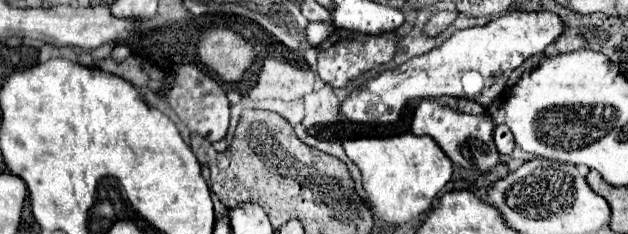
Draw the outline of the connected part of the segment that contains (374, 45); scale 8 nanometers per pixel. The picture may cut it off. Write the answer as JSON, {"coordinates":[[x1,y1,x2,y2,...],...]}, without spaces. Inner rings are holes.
{"coordinates":[[336,28,320,46,318,46,318,76,334,86,334,88,342,88,346,86,352,78,358,78,360,74,364,74,366,70,378,66,378,64,386,64,394,58,396,52,396,44,398,44,398,36,396,34,378,34,378,36,370,36,370,34,360,34,360,32,352,32,352,30,344,30,344,28]]}

